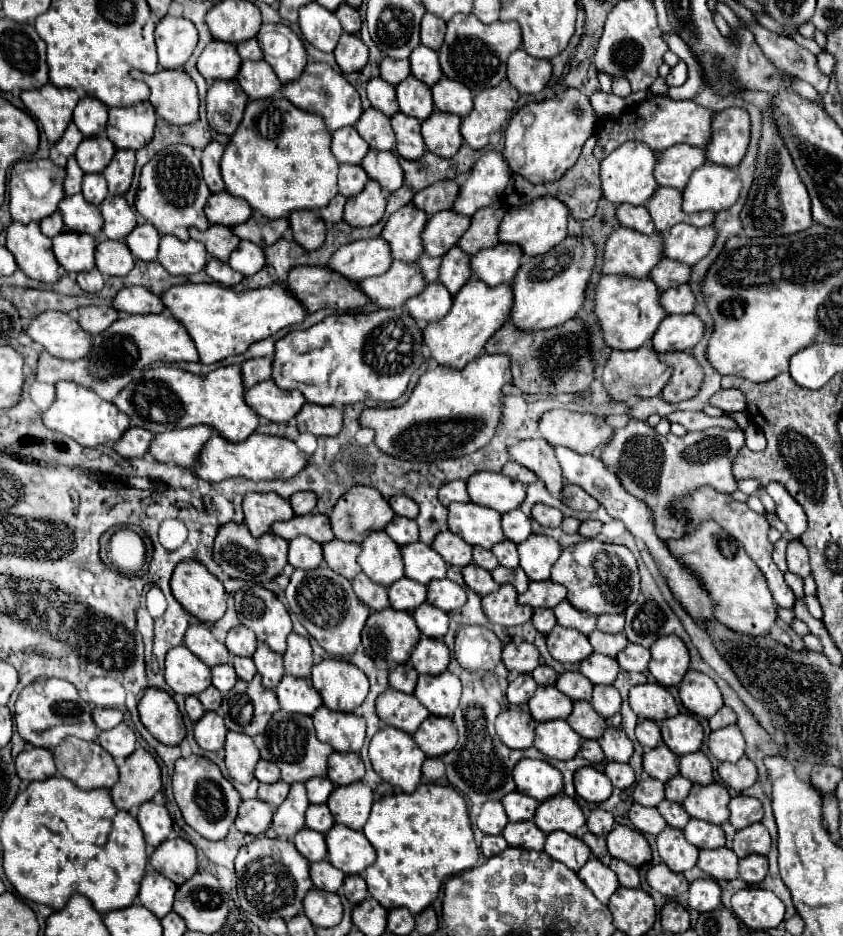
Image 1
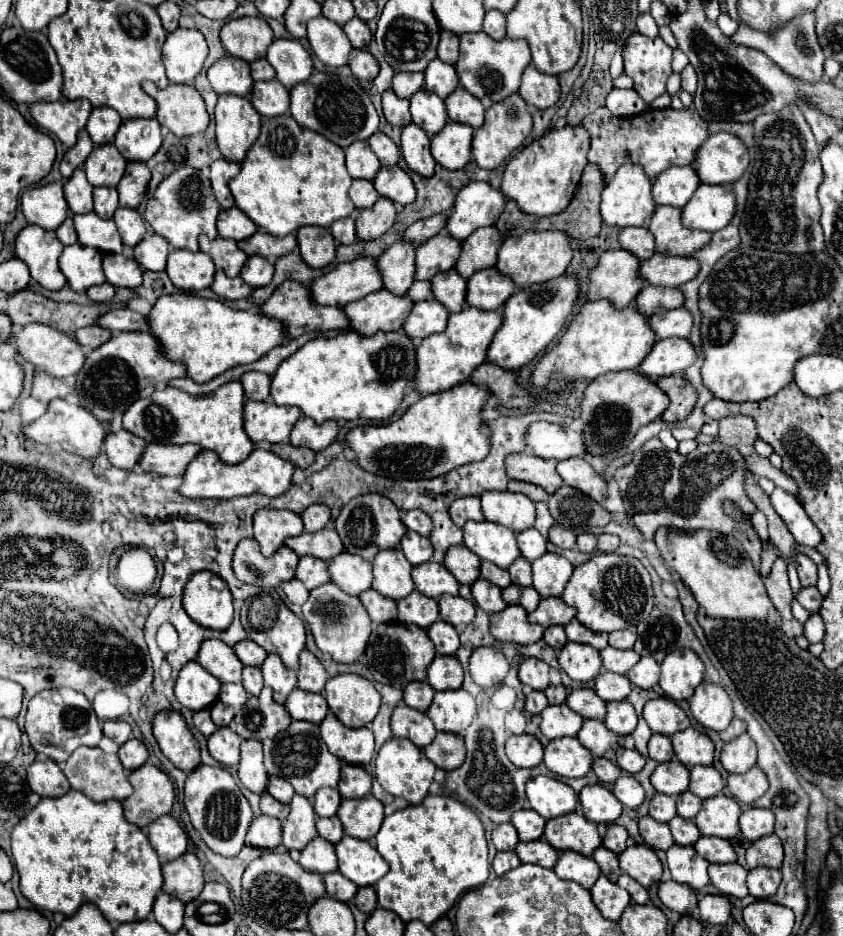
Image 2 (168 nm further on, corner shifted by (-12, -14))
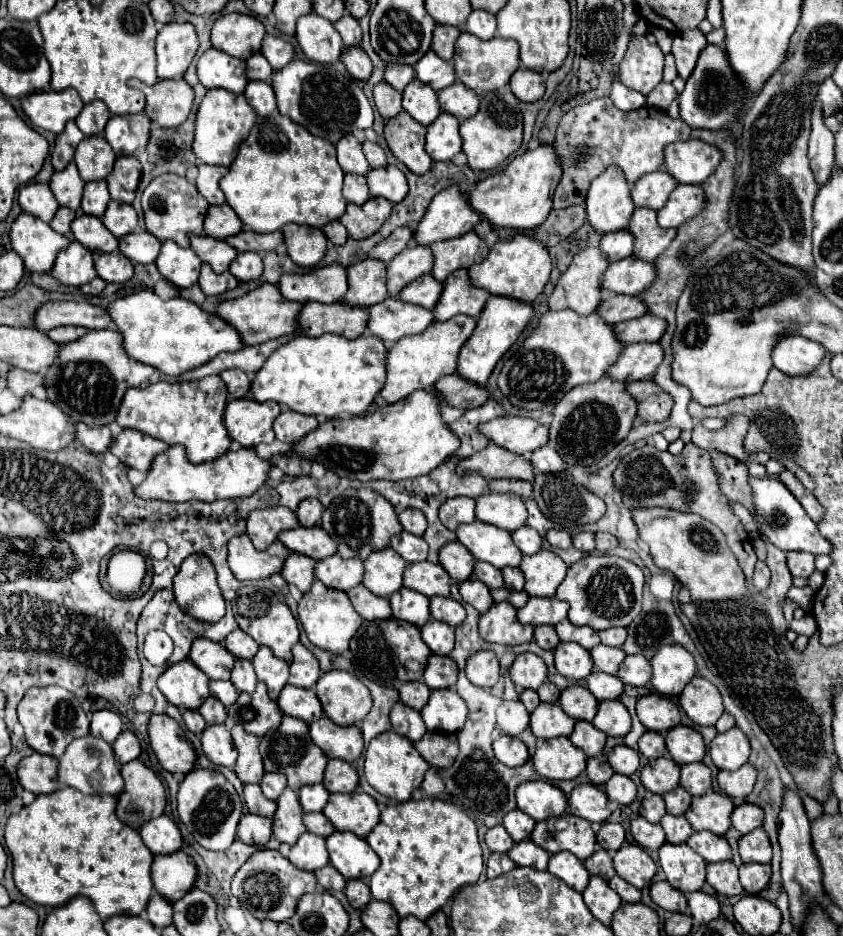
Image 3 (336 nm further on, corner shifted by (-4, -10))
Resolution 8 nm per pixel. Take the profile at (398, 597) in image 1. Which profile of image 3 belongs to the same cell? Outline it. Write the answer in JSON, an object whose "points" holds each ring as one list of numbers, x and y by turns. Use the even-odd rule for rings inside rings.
{"points":[[402,587,394,595,390,595,390,607,392,615,400,621,408,621,416,627,422,627,430,619,430,609,428,609,428,597,422,593,416,593,408,587]]}

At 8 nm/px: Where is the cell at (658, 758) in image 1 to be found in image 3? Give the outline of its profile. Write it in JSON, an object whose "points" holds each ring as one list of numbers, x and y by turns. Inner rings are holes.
{"points":[[670,757,654,759,642,769,640,779,642,779,642,785,646,787,646,791,664,795,666,791,670,791,678,785,680,765,676,765]]}

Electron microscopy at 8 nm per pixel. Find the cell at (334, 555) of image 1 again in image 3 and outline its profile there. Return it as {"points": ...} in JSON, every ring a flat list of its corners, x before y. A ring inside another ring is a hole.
{"points":[[332,555,328,559,316,561,314,575,326,587,348,591,362,581,364,563,358,561,358,559,342,559,340,555]]}

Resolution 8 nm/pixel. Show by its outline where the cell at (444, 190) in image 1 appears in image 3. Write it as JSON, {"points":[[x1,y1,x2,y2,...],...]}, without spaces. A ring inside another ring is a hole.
{"points":[[398,227,392,231,386,239,382,239,374,249,368,251,370,259,382,259,384,263,390,263,402,249,408,247,408,239,412,239,412,229,410,227]]}

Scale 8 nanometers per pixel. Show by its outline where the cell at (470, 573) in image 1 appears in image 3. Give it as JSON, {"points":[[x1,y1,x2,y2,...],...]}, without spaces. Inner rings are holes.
{"points":[[474,577,466,579,464,583,460,583,460,595,478,613,486,613,492,607,492,603,494,603,492,597,490,597,490,589,482,581,478,581]]}

